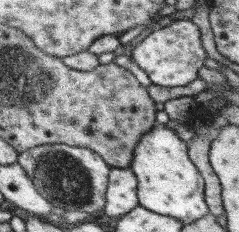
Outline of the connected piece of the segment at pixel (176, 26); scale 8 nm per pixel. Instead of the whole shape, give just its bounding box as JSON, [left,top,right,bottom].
[130,19,206,87]

